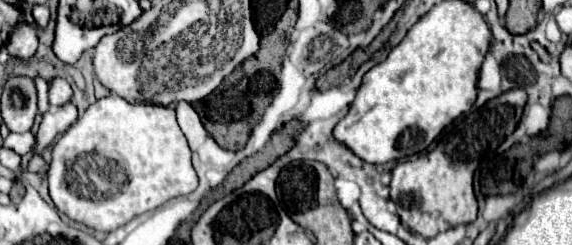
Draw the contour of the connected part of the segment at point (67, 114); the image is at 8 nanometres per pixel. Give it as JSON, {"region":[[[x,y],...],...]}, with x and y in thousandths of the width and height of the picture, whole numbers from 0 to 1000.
{"region":[[[117,416],[117,424],[100,433],[100,441],[86,441],[75,465],[75,490],[72,490],[72,514],[65,539],[65,604],[58,629],[68,629],[79,596],[86,596],[131,490],[135,490],[135,433],[128,416]]]}

